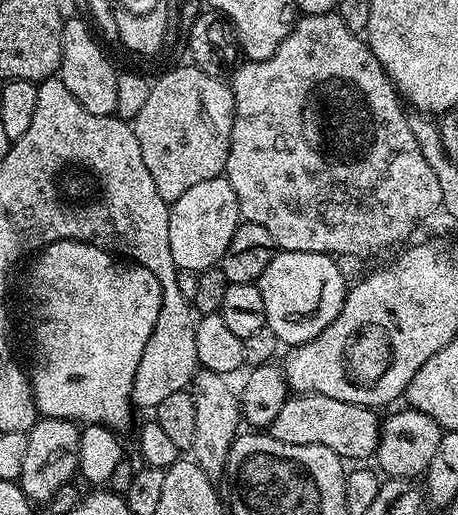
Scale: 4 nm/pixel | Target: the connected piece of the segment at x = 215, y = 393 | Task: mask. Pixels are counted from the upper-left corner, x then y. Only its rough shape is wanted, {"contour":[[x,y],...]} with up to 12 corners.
{"contour":[[198,367],[191,385],[191,456],[210,478],[224,473],[243,424],[224,376]]}

